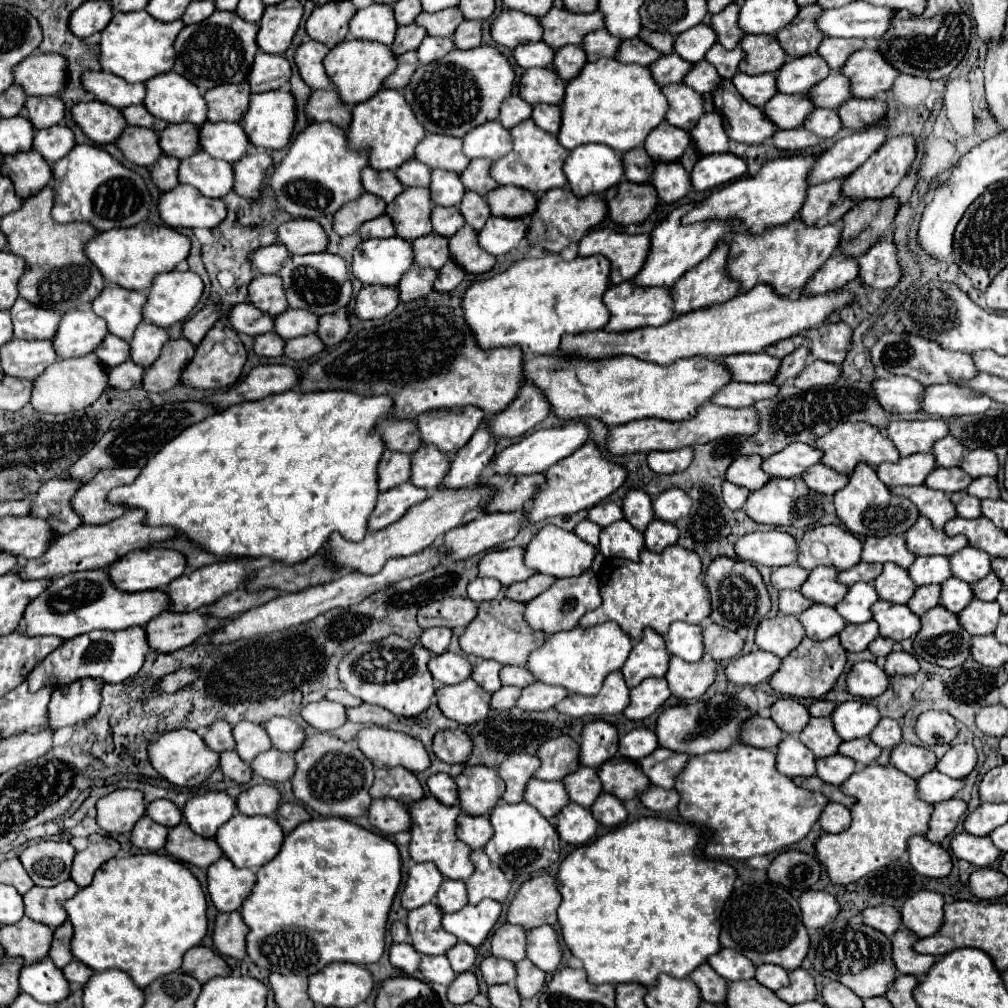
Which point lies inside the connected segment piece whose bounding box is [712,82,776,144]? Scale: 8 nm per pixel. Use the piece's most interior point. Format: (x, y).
(745, 123)

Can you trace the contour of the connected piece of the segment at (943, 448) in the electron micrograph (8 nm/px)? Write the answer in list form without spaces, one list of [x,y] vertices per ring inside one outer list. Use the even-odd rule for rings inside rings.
[[[944,436],[940,440],[936,440],[936,446],[932,448],[932,454],[936,458],[936,466],[938,468],[952,468],[952,466],[960,466],[962,458],[964,458],[964,448],[962,444],[952,438],[952,436]]]

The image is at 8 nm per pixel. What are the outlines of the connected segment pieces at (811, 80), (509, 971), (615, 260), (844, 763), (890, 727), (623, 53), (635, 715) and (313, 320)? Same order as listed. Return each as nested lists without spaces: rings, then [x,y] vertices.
[[[818,54],[788,60],[776,72],[776,88],[784,94],[804,94],[810,86],[818,84],[830,74],[828,64]]]
[[[486,958],[482,960],[480,964],[480,972],[482,972],[482,978],[488,986],[494,986],[494,984],[512,984],[514,978],[516,978],[516,968],[514,968],[514,962],[508,962],[508,960],[500,960],[500,958]]]
[[[598,228],[588,232],[578,244],[578,256],[604,254],[612,264],[612,284],[632,280],[640,266],[644,266],[644,254],[648,254],[648,234],[626,234],[610,228]]]
[[[842,754],[816,760],[816,776],[834,786],[840,786],[854,772],[854,768],[856,768],[854,760]]]
[[[882,718],[876,724],[876,730],[872,730],[870,740],[880,748],[894,748],[902,740],[902,730],[892,718]]]
[[[640,38],[624,40],[616,52],[616,60],[624,64],[640,64],[650,66],[654,60],[658,60],[662,54],[658,54],[654,48],[646,46]]]
[[[646,678],[642,684],[630,690],[630,704],[624,708],[624,716],[630,720],[642,720],[658,710],[670,696],[664,678]]]
[[[288,308],[284,314],[274,318],[274,332],[280,334],[280,338],[284,340],[314,334],[316,328],[318,328],[318,316],[314,316],[308,310]]]

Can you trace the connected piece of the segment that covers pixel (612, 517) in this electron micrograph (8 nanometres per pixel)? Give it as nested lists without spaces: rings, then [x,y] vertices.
[[[598,502],[596,506],[592,506],[588,510],[588,520],[596,522],[600,528],[606,528],[608,524],[612,524],[616,520],[622,520],[622,518],[624,518],[622,508],[614,502]]]

